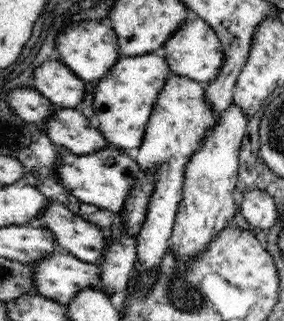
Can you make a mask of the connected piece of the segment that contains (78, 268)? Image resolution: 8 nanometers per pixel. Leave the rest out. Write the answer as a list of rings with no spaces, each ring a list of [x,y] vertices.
[[[60,251],[50,254],[48,259],[39,261],[37,264],[30,264],[34,269],[35,287],[37,293],[45,298],[65,304],[73,302],[73,297],[82,290],[94,288],[94,290],[105,291],[101,282],[102,268],[98,264],[82,262],[74,258],[74,255]]]

